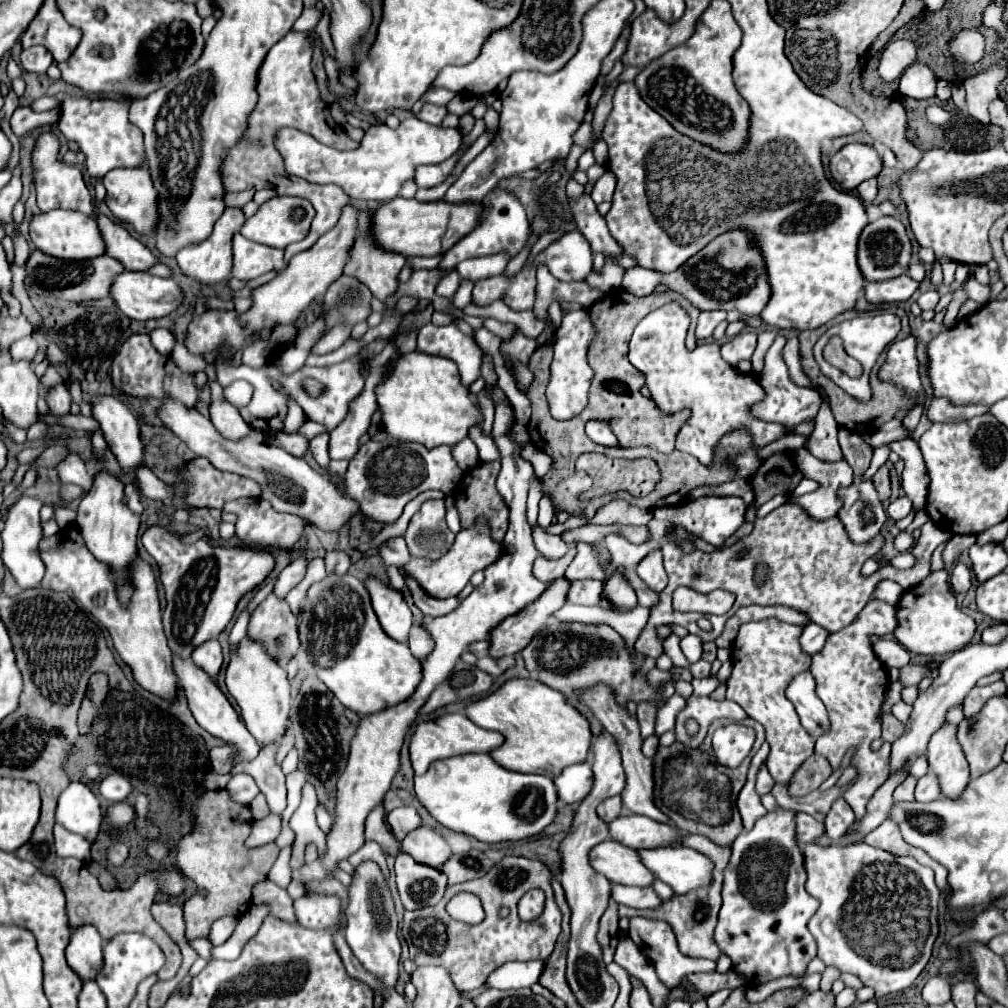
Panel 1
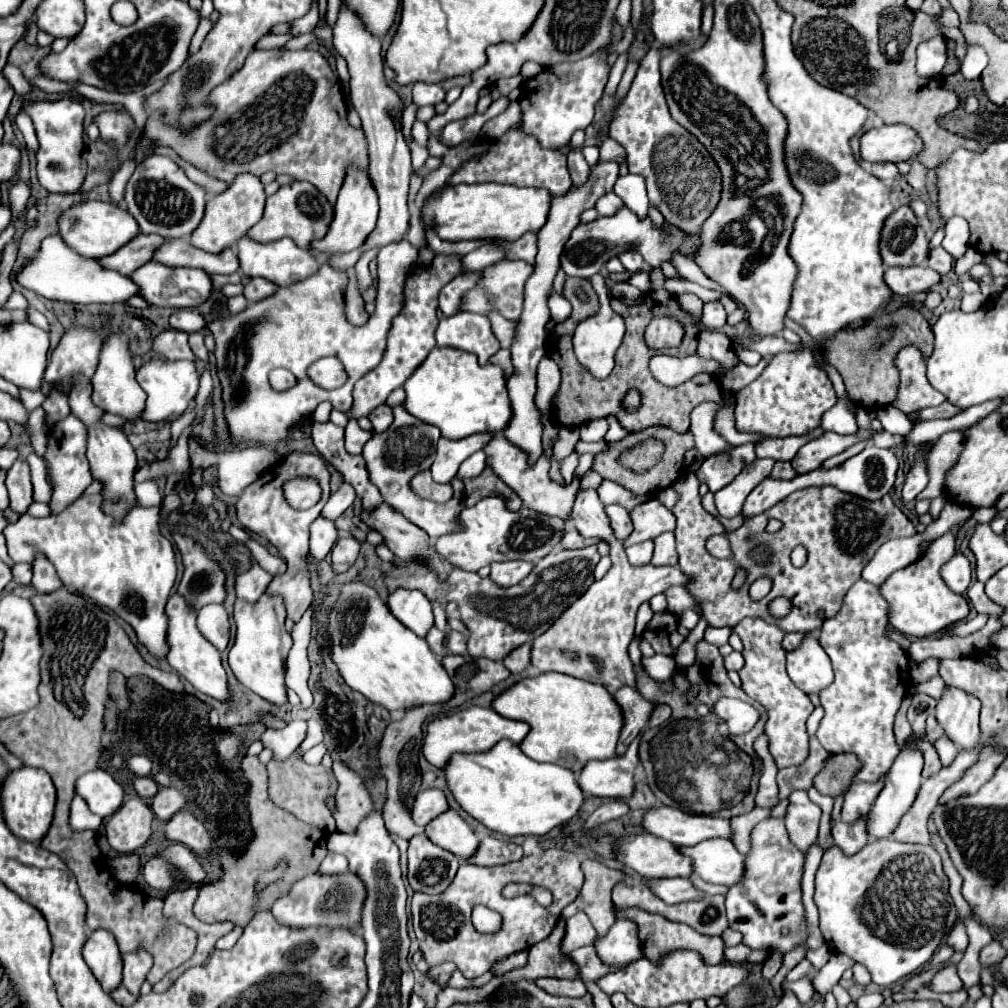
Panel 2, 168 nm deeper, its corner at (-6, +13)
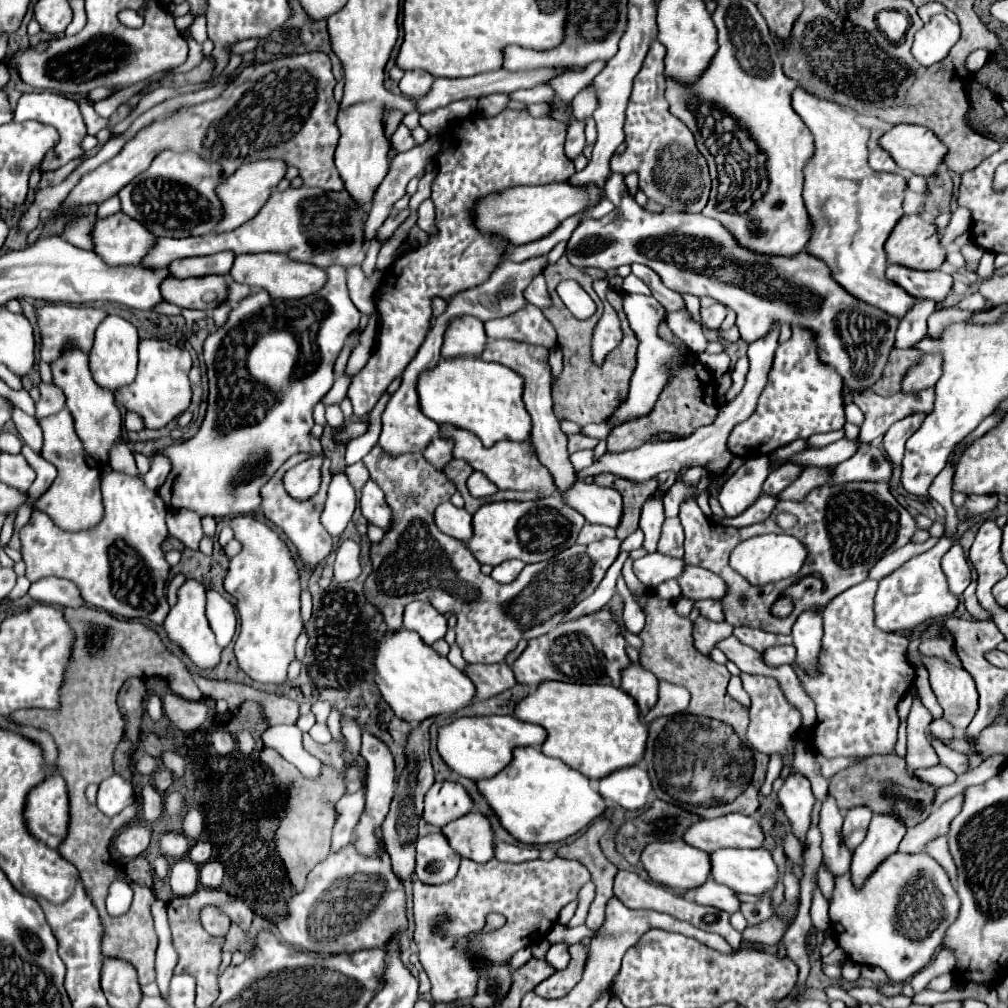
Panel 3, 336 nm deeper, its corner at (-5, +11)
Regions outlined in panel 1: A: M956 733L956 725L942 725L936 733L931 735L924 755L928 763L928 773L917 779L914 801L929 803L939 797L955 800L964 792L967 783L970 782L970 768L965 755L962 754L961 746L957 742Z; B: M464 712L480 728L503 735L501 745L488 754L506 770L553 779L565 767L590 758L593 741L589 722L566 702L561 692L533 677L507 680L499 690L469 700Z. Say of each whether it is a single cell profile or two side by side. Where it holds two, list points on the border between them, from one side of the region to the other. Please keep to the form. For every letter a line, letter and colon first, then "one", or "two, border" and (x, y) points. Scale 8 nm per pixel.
A: two, border (928, 773), (930, 772), (936, 778), (937, 788), (941, 796)
B: one

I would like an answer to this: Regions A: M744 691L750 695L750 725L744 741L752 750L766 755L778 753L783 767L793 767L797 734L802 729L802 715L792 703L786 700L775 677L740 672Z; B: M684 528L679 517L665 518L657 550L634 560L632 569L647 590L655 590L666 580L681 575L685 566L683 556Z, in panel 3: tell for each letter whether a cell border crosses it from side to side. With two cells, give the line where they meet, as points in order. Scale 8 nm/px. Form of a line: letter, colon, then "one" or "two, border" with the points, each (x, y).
A: one
B: two, border (657, 549), (664, 555), (682, 558)

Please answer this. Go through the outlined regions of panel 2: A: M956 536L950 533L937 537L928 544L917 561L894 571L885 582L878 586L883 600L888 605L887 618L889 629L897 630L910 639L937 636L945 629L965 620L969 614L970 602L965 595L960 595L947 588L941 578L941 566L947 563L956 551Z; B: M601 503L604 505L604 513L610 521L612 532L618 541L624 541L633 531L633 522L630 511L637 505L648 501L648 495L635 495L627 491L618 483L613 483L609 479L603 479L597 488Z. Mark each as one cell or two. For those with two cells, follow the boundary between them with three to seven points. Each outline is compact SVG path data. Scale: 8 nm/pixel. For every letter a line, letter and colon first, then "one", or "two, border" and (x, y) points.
A: one
B: two, border (604, 507), (607, 504), (616, 503), (623, 506), (629, 512)

